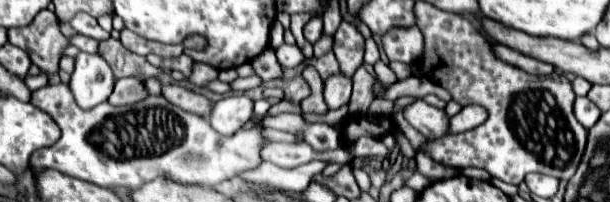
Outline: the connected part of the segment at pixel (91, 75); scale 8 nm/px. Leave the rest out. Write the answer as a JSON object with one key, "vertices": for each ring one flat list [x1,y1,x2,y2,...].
{"vertices":[[81,52,75,58,75,72,71,74,71,92,83,110,89,110,109,98,115,79,109,64,99,54]]}

